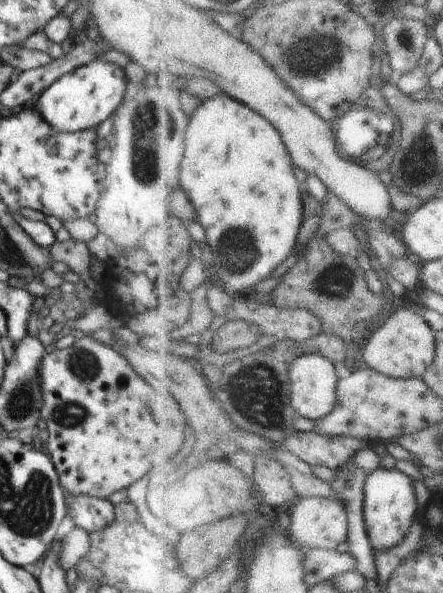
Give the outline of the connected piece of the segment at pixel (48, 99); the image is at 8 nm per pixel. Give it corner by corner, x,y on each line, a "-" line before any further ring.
98,58
64,74
43,90
36,111
50,126
59,131
78,132
97,127
99,139
106,138
114,129
114,112
122,103
128,84
124,69
116,63

